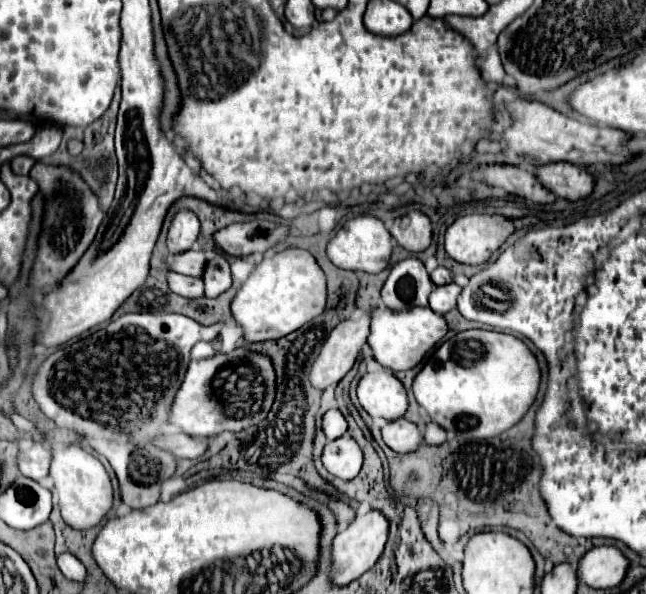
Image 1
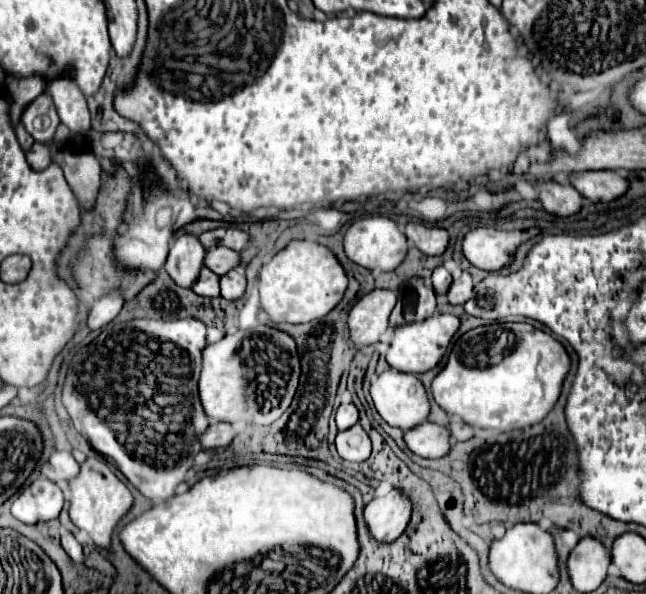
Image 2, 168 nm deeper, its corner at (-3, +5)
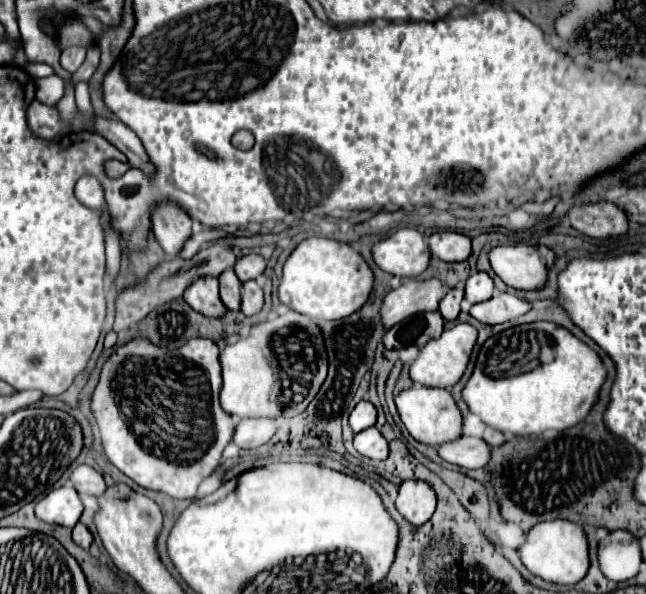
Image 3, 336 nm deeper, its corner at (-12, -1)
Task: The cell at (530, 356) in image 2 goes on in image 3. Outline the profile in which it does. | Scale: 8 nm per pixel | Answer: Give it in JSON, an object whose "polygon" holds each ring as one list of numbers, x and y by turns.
{"polygon":[[534,321,530,325,510,327,498,335,492,335,480,355,476,359,474,373,464,387,462,395,468,403,470,411,476,413,486,425,514,435,540,435,548,429,570,429,584,421,598,399,598,393,606,381,606,367,600,355,572,335,568,329,550,323,550,321]]}

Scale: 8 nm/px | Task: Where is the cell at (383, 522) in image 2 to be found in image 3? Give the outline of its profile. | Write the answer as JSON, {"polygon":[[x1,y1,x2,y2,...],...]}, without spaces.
{"polygon":[[406,479,400,485,396,507,412,525,422,525,436,509,436,493,432,485,422,479]]}

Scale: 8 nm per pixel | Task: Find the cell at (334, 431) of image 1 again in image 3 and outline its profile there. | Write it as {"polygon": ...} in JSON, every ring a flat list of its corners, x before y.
{"polygon":[[360,401,354,411,350,413,350,427,354,433,360,433,368,427,372,427,376,423,376,407,370,403,370,401]]}

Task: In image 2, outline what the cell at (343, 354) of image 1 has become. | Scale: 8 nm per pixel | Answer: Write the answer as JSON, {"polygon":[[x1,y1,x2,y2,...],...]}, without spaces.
{"polygon":[[373,289,361,297,349,311,349,339,355,349,377,343,389,327,389,315,395,307,397,293,385,289]]}

